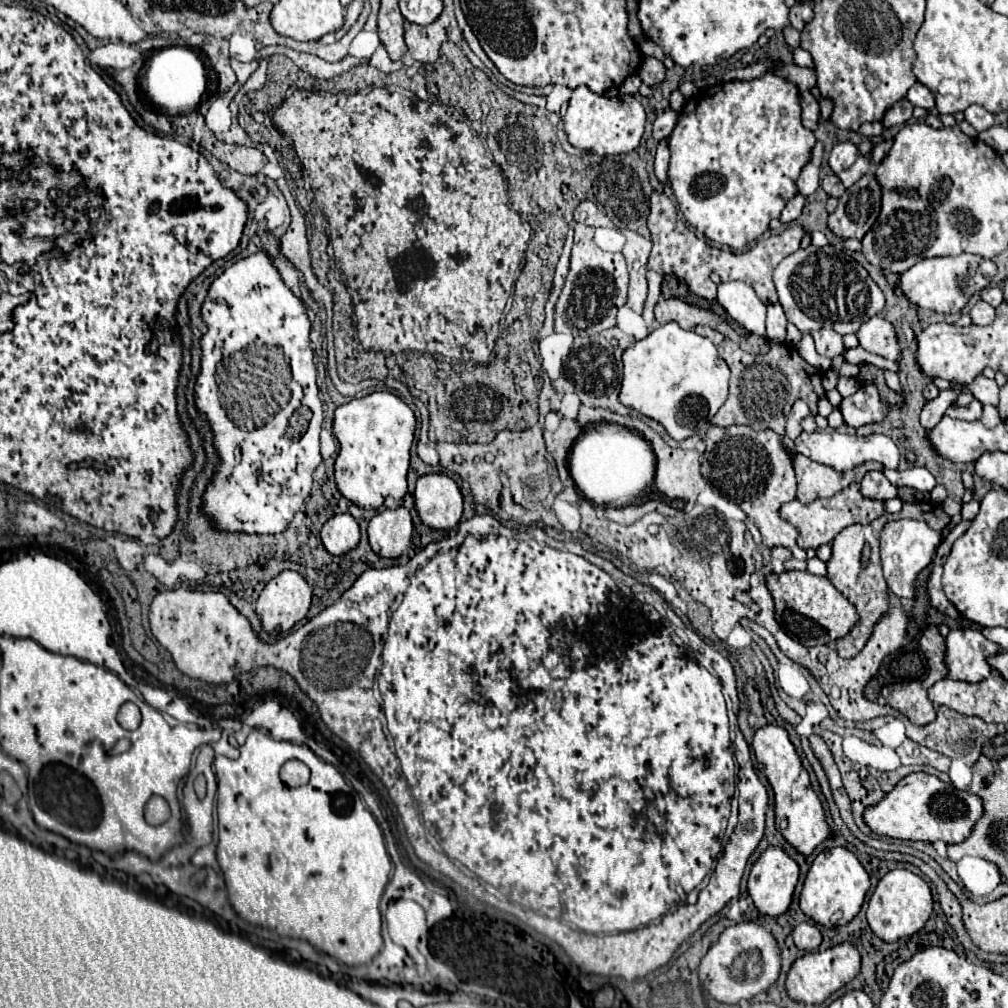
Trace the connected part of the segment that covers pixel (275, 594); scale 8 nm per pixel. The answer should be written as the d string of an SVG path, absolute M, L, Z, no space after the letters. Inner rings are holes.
M285 570L261 590L255 612L265 632L287 632L305 618L311 606L311 588L299 572Z

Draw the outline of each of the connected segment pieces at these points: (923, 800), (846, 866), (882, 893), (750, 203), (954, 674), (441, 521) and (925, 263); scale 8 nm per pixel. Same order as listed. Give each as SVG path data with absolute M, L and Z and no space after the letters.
M913 772L899 780L883 800L863 812L865 824L879 836L923 842L943 840L947 844L963 842L969 836L969 830L973 830L973 822L977 822L977 818L981 818L981 800L975 794L957 790L951 784L941 782L937 776L923 772Z
M847 848L823 850L817 854L817 858L813 860L805 876L801 896L799 896L799 908L803 910L803 914L807 914L809 918L813 918L817 924L825 928L847 924L859 914L869 884L871 884L869 874L855 858L855 854L851 854Z
M897 868L897 870L887 872L879 880L873 896L869 898L867 922L869 922L869 928L873 930L873 934L879 936L883 942L895 942L899 938L919 932L925 926L925 922L929 920L931 908L933 908L933 896L931 896L929 884L923 878L919 878L917 874L913 874L905 868Z
M767 72L749 82L717 84L689 98L669 136L669 184L679 210L709 240L741 250L757 240L797 194L797 178L815 136L801 124L799 90Z
M954 629L945 636L945 664L951 680L981 682L991 674L987 658L997 654L999 646L987 640L981 630Z
M425 474L415 486L415 510L425 526L451 530L461 520L463 498L447 474Z
M957 254L947 258L925 258L917 262L913 268L901 274L899 286L907 300L919 308L935 310L943 314L957 314L961 312L969 298L977 292L981 292L985 286L989 286L991 278L997 274L997 266L993 260L977 258L975 254Z

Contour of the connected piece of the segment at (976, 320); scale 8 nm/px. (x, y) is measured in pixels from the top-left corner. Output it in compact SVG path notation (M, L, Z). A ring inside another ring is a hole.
M979 300L973 308L971 308L971 318L973 318L973 324L979 324L979 326L987 326L995 320L995 308L983 300Z

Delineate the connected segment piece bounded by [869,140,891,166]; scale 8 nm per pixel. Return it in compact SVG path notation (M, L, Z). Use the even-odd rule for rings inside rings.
M885 140L885 142L881 142L881 144L875 144L873 150L871 150L871 154L869 154L871 162L877 166L877 164L885 158L885 154L889 152L889 148L891 148L891 140Z

